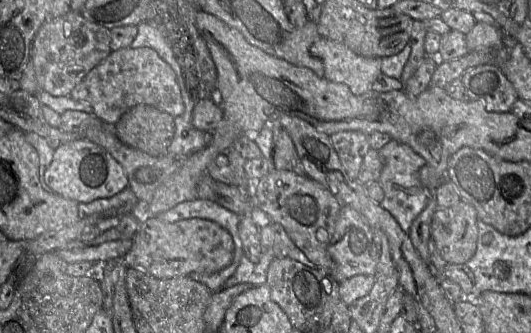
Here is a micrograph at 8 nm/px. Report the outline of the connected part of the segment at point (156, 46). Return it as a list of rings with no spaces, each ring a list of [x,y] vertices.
[[[148,22],[140,23],[137,26],[137,35],[129,47],[150,47],[157,52],[174,71],[175,76],[182,76],[180,66],[174,56],[171,45],[161,32]]]

